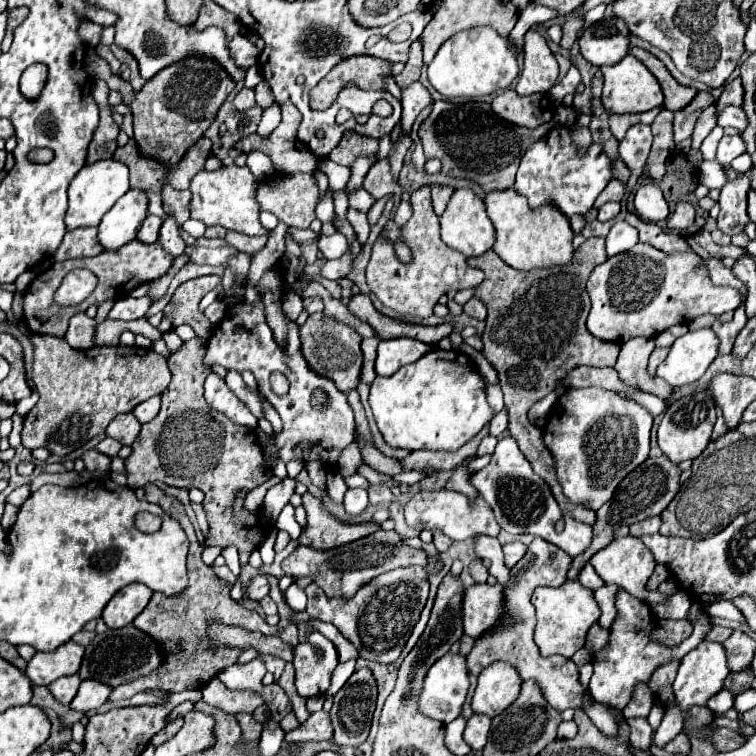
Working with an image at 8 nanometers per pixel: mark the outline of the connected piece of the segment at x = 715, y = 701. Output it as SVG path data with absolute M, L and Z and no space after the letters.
M719 691L717 695L713 695L707 703L707 707L713 711L713 713L725 713L733 707L733 695L729 695L729 691Z

